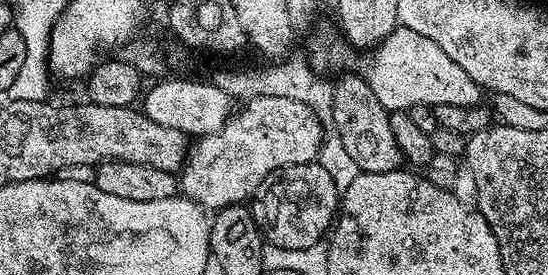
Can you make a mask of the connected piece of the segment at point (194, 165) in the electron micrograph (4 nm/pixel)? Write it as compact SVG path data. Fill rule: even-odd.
M255 97L254 99L246 102L243 109L234 110L233 116L230 117L223 125L223 129L219 129L215 133L210 135L202 135L192 144L191 150L185 160L185 166L181 168L179 172L179 191L187 199L193 199L200 207L205 208L206 212L216 213L223 207L230 205L241 205L246 201L252 200L256 195L259 185L266 179L271 173L275 173L279 169L284 167L290 167L291 165L303 165L304 163L314 162L318 158L322 145L323 136L323 122L315 115L315 113L305 104L300 104L299 101L293 101L290 98L284 97Z

